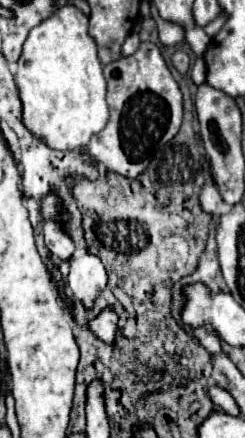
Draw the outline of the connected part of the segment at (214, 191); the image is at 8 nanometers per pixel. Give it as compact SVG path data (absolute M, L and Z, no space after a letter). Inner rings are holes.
M210 182L210 184L206 184L204 188L202 188L202 192L200 192L200 204L202 204L202 208L206 210L206 212L210 212L210 214L214 214L214 210L216 210L216 206L222 202L222 198L220 198L220 192L218 192L218 188Z

